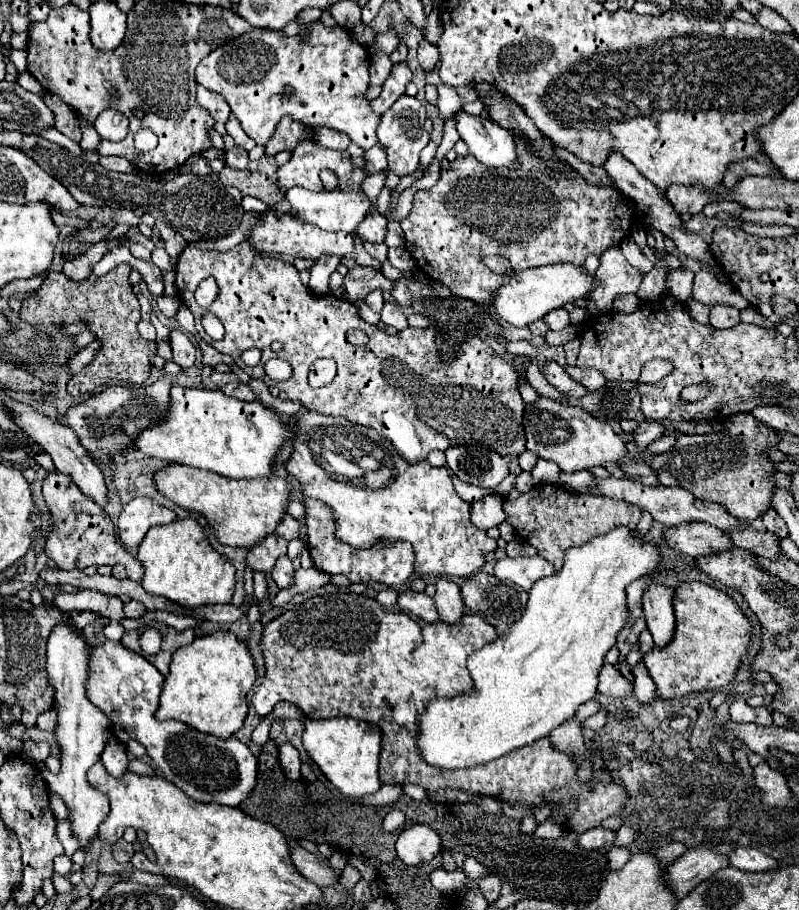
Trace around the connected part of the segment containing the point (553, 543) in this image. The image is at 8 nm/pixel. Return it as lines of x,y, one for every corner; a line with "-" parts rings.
534,485
518,499
506,499
504,511
508,515
508,523
516,529
516,535
522,541
534,545
538,549
538,555
550,561
556,571
562,569
564,553
570,547
584,545
618,525
634,529
640,521
640,509
634,505
626,505
626,501
614,501
600,495
576,495
564,491
558,485

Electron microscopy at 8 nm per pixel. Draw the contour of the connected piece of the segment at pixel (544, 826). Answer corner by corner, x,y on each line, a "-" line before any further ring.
546,819
544,823
540,823
534,831
536,837
542,837
542,839
556,839
564,833
564,827
558,825
554,819

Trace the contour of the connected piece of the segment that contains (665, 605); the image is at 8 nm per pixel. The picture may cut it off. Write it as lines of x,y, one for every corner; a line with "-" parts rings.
652,583
644,597
642,597
642,609
646,617
646,625
654,637
654,645
664,647
666,641
672,639
674,635
674,609
672,609
672,597
674,591
664,585

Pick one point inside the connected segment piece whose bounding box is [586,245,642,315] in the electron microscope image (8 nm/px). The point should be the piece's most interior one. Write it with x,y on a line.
617,275

